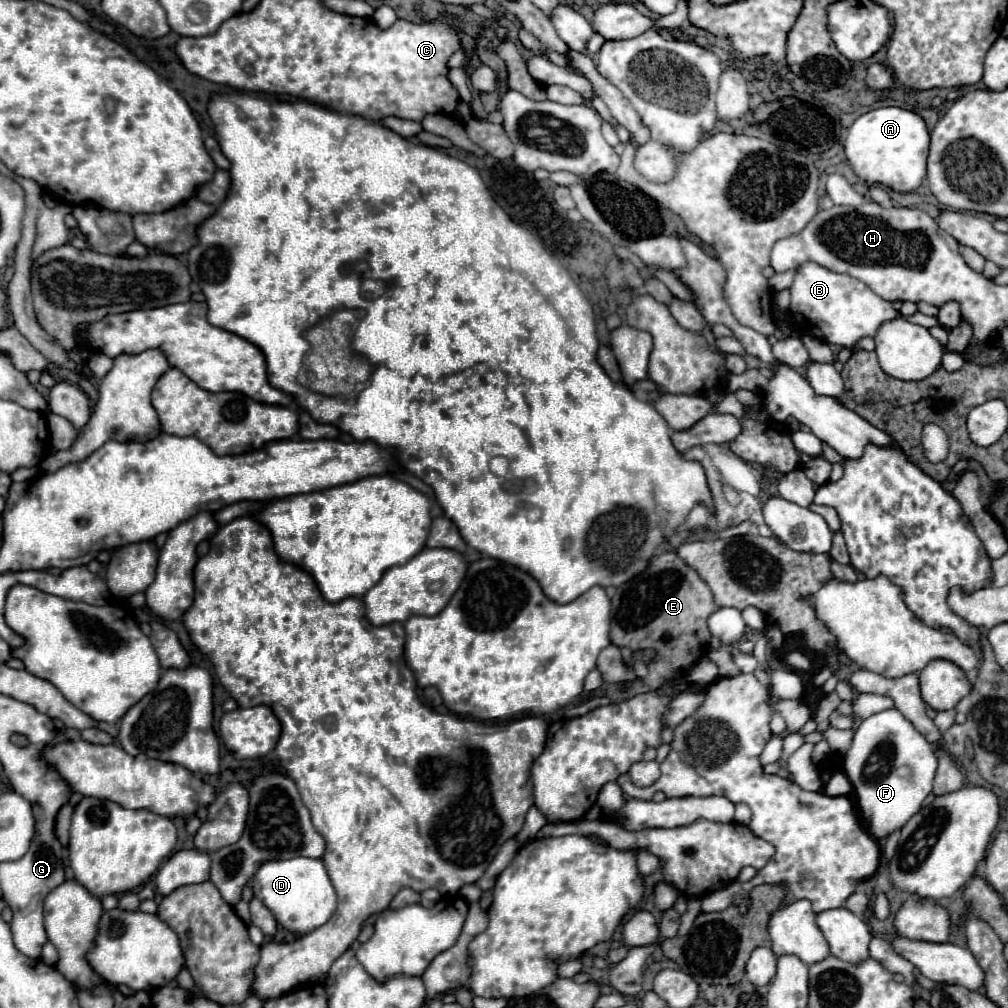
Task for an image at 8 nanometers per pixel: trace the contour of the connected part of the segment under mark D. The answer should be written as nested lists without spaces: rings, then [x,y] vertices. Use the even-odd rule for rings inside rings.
[[[294,857],[284,861],[266,861],[260,865],[252,879],[254,897],[258,897],[276,917],[276,921],[298,935],[310,933],[324,925],[336,909],[336,891],[330,883],[322,859]]]

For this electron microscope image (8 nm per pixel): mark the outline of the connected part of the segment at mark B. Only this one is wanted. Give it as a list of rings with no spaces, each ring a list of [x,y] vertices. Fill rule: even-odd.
[[[802,263],[796,269],[794,283],[790,287],[790,309],[796,317],[798,323],[808,327],[812,335],[822,337],[830,345],[846,347],[852,349],[856,343],[864,337],[874,337],[878,333],[878,327],[890,319],[908,319],[910,323],[922,325],[922,327],[932,327],[938,325],[934,317],[928,317],[924,313],[914,313],[910,317],[904,317],[894,305],[876,293],[872,293],[862,281],[850,277],[850,275],[838,275],[818,263]]]

